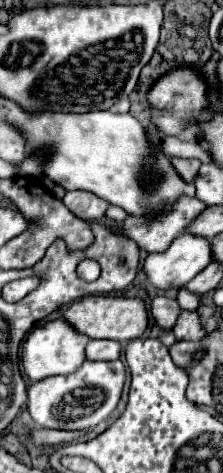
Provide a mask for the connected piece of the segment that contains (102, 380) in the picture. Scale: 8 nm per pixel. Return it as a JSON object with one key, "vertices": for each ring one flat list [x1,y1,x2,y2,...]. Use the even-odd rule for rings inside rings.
{"vertices":[[120,360,84,362,76,374,48,376,28,388,28,412,36,424,54,430,84,430,100,424,116,408,126,370]]}

